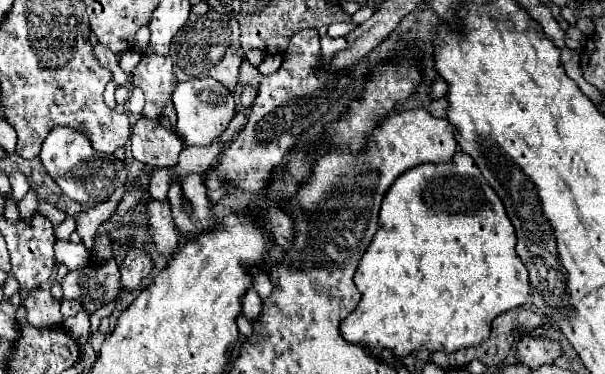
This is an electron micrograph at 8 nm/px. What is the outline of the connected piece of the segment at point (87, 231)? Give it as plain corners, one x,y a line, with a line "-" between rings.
121,188
119,191
115,191
115,193
111,195
111,199
107,199
105,203
97,203
97,205
93,205
93,207
87,207
87,209
83,209
83,211
75,217
75,223
77,223
77,229
75,229
75,231
79,233
79,237
81,237
81,241
83,241
83,245
85,245
87,249
93,247
95,233
97,233
99,225
113,215
113,211
117,209
117,205
119,205
119,201
121,201
121,197
123,197
124,194
125,189

